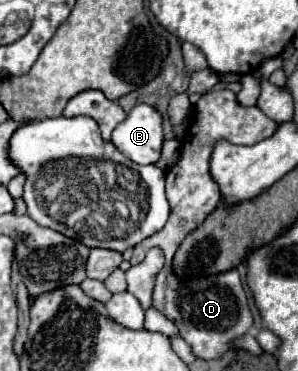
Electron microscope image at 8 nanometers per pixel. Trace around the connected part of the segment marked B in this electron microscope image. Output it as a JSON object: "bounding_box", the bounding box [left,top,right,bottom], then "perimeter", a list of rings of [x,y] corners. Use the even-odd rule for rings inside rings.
{"bounding_box":[111,105,161,165],"perimeter":[[[135,105],[111,133],[111,143],[133,163],[149,165],[161,155],[161,115],[151,105]]]}

